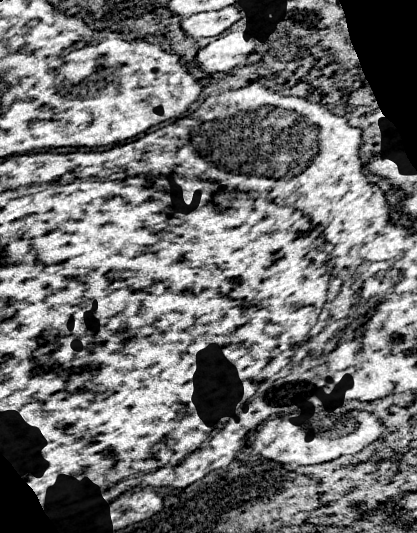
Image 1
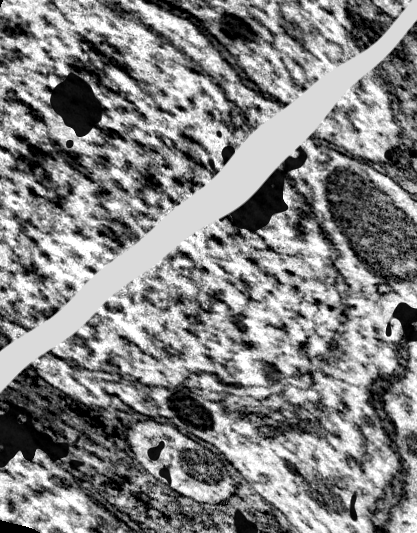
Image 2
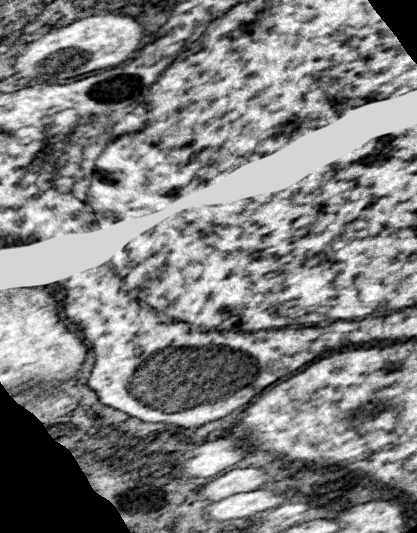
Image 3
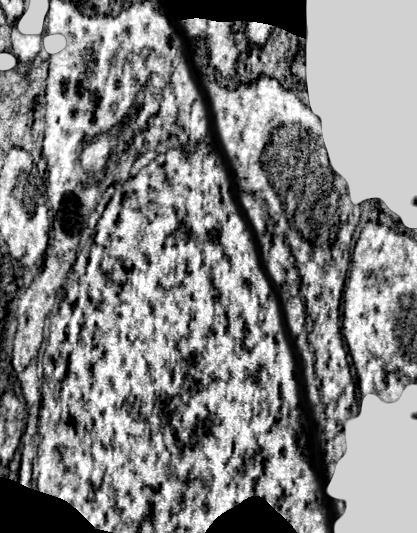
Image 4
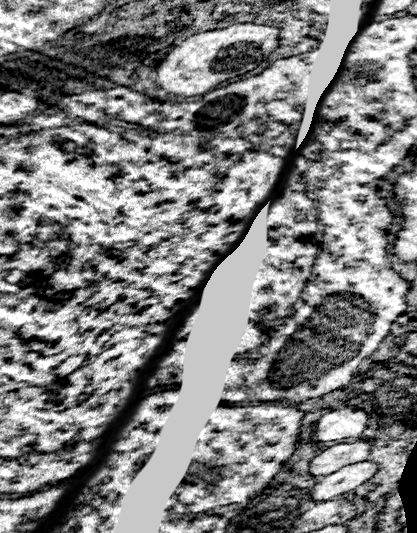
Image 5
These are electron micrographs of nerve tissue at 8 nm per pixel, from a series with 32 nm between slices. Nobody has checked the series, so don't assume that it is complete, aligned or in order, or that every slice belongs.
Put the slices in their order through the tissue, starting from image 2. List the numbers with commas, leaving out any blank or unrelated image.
2, 3, 5, 1, 4

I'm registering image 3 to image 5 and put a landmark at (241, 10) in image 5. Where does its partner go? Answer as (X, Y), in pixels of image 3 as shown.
(34, 29)

